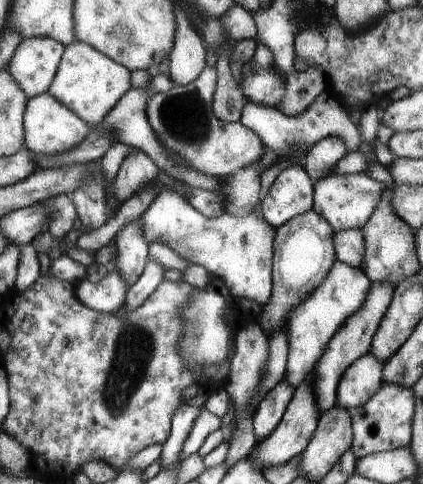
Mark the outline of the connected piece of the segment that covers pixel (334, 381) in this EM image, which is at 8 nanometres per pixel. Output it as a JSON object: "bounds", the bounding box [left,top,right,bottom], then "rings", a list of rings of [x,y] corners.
{"bounds":[312,281,396,416],"rings":[[[384,281],[384,283],[370,283],[368,291],[366,291],[366,301],[362,301],[360,309],[354,311],[354,315],[348,315],[346,323],[340,325],[340,329],[328,341],[324,353],[317,361],[316,391],[312,391],[314,397],[316,397],[314,401],[318,403],[316,409],[318,409],[320,416],[324,415],[326,411],[330,411],[334,405],[337,405],[338,381],[340,381],[343,371],[346,371],[346,367],[352,361],[356,361],[360,355],[369,353],[372,337],[374,337],[376,329],[380,327],[380,321],[382,321],[384,313],[390,307],[394,289],[396,289],[396,285],[390,285],[388,281]]]}

